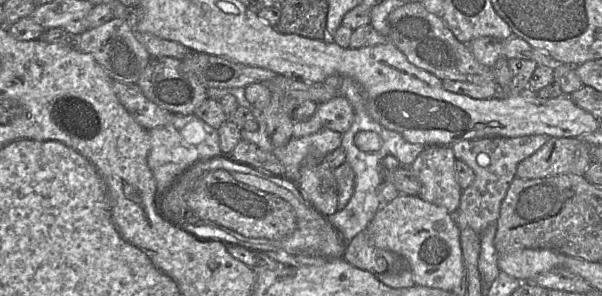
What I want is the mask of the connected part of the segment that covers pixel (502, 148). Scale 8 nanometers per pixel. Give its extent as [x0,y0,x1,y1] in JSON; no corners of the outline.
[452,134,549,234]

